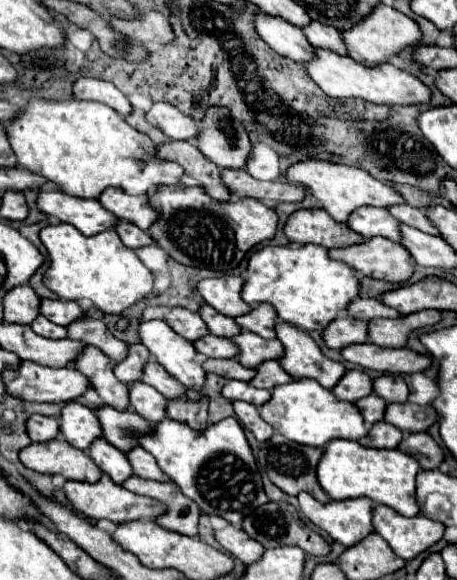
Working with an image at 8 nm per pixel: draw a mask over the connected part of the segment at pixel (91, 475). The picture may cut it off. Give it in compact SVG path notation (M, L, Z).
M51 439L47 443L31 443L19 451L19 459L25 467L39 473L61 473L65 479L95 483L101 477L93 459L63 439Z

